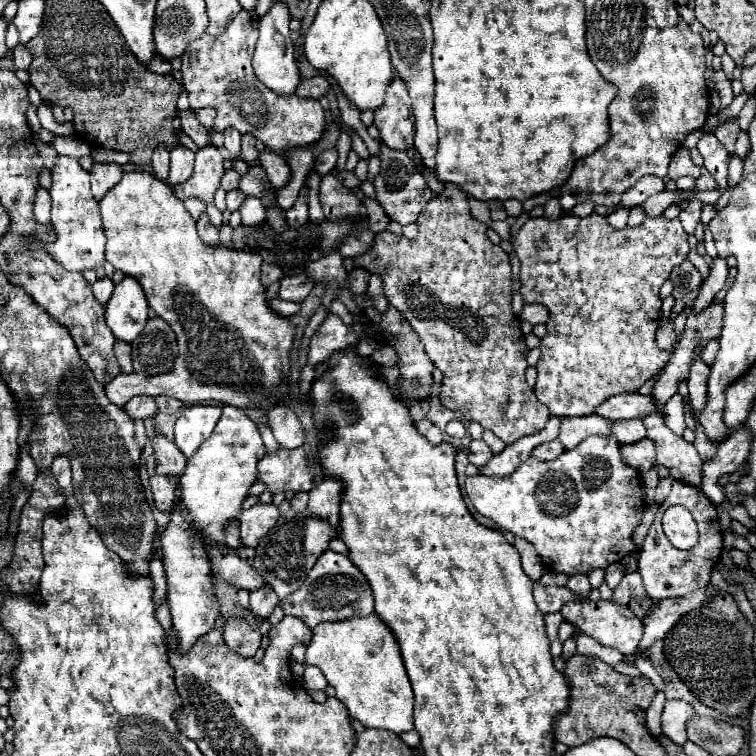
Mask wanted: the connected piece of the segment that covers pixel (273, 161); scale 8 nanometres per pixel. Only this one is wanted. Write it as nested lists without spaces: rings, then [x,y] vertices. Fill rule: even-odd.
[[[264,149],[260,153],[260,161],[262,161],[262,167],[270,179],[270,183],[276,187],[276,189],[282,189],[288,185],[290,181],[290,167],[288,163],[284,163],[284,159],[268,149]]]

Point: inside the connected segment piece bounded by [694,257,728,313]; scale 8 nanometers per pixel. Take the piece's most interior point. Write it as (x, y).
(719, 271)

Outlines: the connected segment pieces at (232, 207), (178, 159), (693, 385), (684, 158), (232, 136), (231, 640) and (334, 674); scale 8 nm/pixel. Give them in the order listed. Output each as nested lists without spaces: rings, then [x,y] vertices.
[[[234,189],[234,191],[230,191],[228,195],[226,195],[226,203],[228,203],[228,211],[236,211],[242,203],[244,203],[244,199],[246,199],[246,195],[244,193],[240,193],[238,189]]]
[[[182,145],[174,147],[170,151],[170,175],[168,175],[168,185],[180,185],[184,183],[194,171],[194,153]]]
[[[696,357],[696,361],[692,363],[692,369],[690,369],[690,379],[688,379],[688,389],[690,389],[690,403],[694,407],[694,413],[696,413],[696,421],[706,405],[706,381],[708,381],[708,373],[710,373],[710,367],[706,363],[702,363],[700,357]]]
[[[686,147],[678,149],[668,165],[668,179],[676,181],[676,179],[682,176],[694,177],[694,179],[700,177],[700,167],[696,167],[696,165],[690,161],[690,153],[688,153]]]
[[[226,129],[226,131],[224,131],[224,137],[226,137],[224,147],[228,149],[228,153],[230,153],[234,159],[238,159],[238,157],[240,157],[240,133],[236,133],[236,129]]]
[[[226,615],[222,623],[222,637],[234,653],[242,657],[254,657],[260,647],[262,633],[252,629],[240,615]]]
[[[372,613],[338,623],[320,623],[312,633],[304,661],[322,669],[328,683],[336,689],[336,697],[354,719],[364,727],[388,729],[398,735],[414,729],[414,693],[402,663],[400,647],[390,627],[378,615]]]

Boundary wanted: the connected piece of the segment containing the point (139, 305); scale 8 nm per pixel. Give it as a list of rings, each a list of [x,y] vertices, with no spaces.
[[[126,275],[106,303],[106,323],[116,339],[132,341],[148,321],[148,301],[140,283]]]

